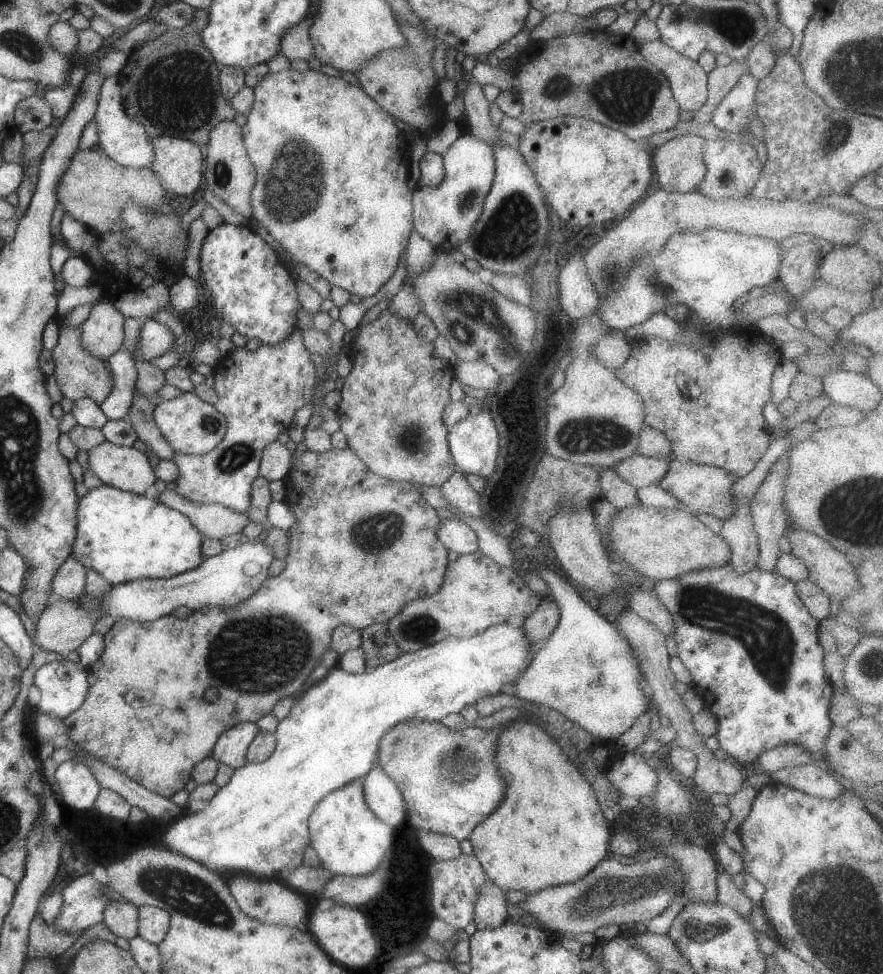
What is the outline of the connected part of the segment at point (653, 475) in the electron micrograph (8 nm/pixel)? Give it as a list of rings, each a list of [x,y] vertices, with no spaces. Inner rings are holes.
[[[633,454],[613,466],[613,470],[634,489],[659,484],[668,469],[668,461]]]

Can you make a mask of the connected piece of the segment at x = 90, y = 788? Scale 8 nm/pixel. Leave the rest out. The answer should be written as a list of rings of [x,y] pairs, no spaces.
[[[66,760],[59,763],[53,772],[59,793],[59,802],[73,810],[87,810],[94,804],[100,786],[92,772],[79,761]]]

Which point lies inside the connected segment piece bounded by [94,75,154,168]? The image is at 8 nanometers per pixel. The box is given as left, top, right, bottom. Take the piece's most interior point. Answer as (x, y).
(124, 141)

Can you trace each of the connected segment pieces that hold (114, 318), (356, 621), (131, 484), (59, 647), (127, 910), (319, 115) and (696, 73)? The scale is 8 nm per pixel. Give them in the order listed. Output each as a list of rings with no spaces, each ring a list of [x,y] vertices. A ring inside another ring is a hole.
[[[107,298],[93,304],[89,311],[89,316],[80,324],[81,334],[80,343],[87,352],[87,355],[93,355],[105,362],[108,356],[111,356],[117,349],[120,348],[124,337],[124,316],[111,304],[111,299]]]
[[[331,447],[322,453],[304,451],[292,455],[289,472],[282,478],[284,497],[282,501],[295,515],[295,522],[286,530],[288,536],[288,553],[284,556],[283,570],[274,577],[266,577],[261,586],[245,600],[232,607],[201,607],[195,609],[184,619],[175,618],[172,614],[159,617],[154,621],[132,621],[117,619],[104,634],[104,649],[101,656],[86,668],[87,690],[83,702],[62,723],[67,736],[73,743],[89,753],[94,759],[119,770],[133,782],[141,784],[149,792],[169,799],[174,792],[184,788],[190,779],[191,771],[198,762],[211,756],[212,748],[219,735],[234,724],[241,721],[256,722],[263,715],[271,712],[275,703],[283,697],[294,696],[305,682],[309,673],[321,662],[321,655],[330,648],[332,630],[339,625],[347,625],[360,631],[370,624],[384,623],[410,600],[431,596],[441,586],[446,569],[447,549],[437,540],[436,528],[440,523],[436,510],[421,497],[420,488],[407,481],[392,481],[373,474],[364,462],[349,448]],[[205,688],[217,688],[217,702],[207,702],[203,698]]]
[[[104,440],[87,454],[88,469],[103,485],[144,495],[157,479],[145,454],[132,446],[120,447]]]
[[[52,599],[35,622],[35,650],[56,652],[64,657],[93,633],[95,621],[75,601]]]
[[[110,900],[103,914],[102,922],[115,936],[128,941],[137,935],[138,907],[135,905]]]
[[[289,67],[279,72],[267,71],[252,88],[254,99],[248,108],[242,130],[243,144],[256,172],[256,179],[250,190],[252,218],[256,220],[283,248],[283,257],[293,263],[306,266],[324,278],[330,286],[339,286],[350,294],[361,298],[375,294],[384,282],[395,272],[397,260],[407,246],[411,224],[411,195],[407,189],[411,144],[405,132],[395,127],[394,118],[383,110],[370,96],[341,77],[332,77],[307,69],[297,71]]]
[[[660,39],[644,42],[638,51],[668,80],[678,108],[687,112],[699,112],[706,101],[707,75],[698,62],[679,54]]]

